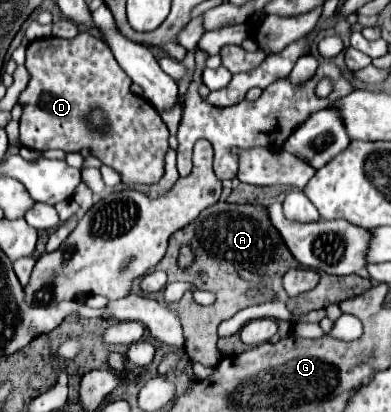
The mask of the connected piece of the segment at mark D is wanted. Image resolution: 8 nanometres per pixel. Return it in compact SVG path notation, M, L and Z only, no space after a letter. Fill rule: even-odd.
M83 31L75 39L47 37L31 41L27 47L25 67L31 79L25 91L19 95L19 103L23 105L23 115L19 121L21 147L35 151L81 151L89 147L95 157L99 157L105 165L121 175L123 183L153 185L161 181L161 175L165 173L165 149L169 149L169 129L157 111L142 111L141 106L147 101L131 93L131 79L115 63L113 53L109 51L109 47L105 47L105 41L101 37ZM95 111L101 111L107 117L107 125L103 131L93 131L87 125L87 115Z

